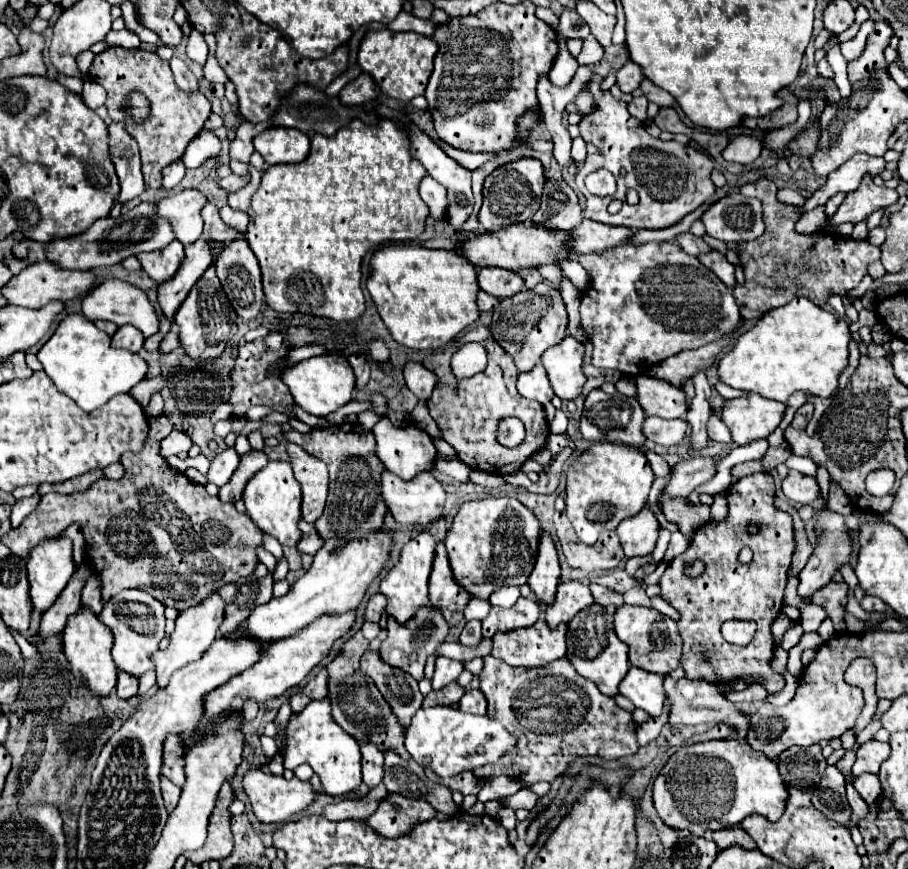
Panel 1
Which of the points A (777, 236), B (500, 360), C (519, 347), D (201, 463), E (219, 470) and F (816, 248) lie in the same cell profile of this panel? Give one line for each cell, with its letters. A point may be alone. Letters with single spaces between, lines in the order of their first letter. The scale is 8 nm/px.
A F
B
C
D
E

